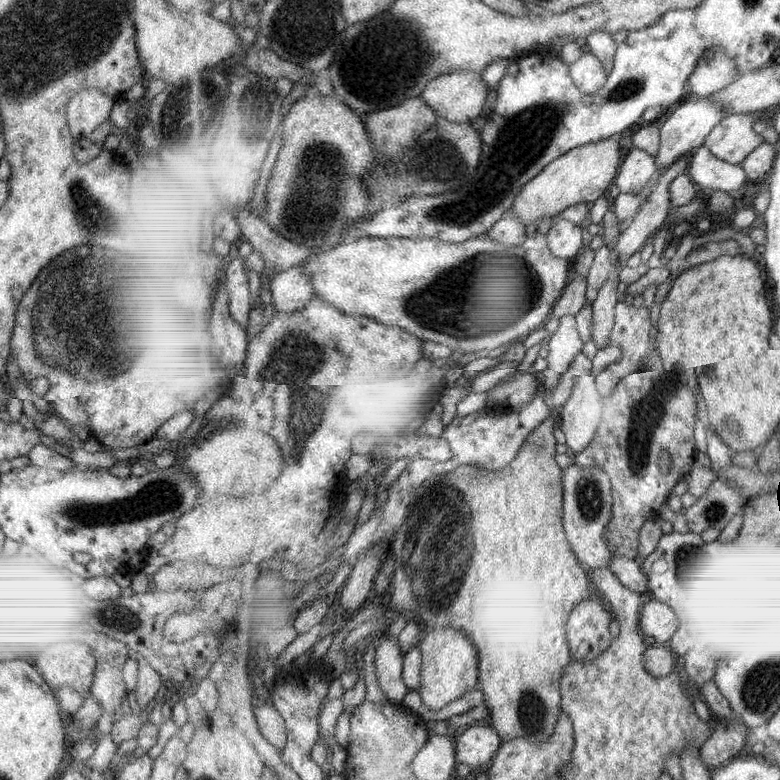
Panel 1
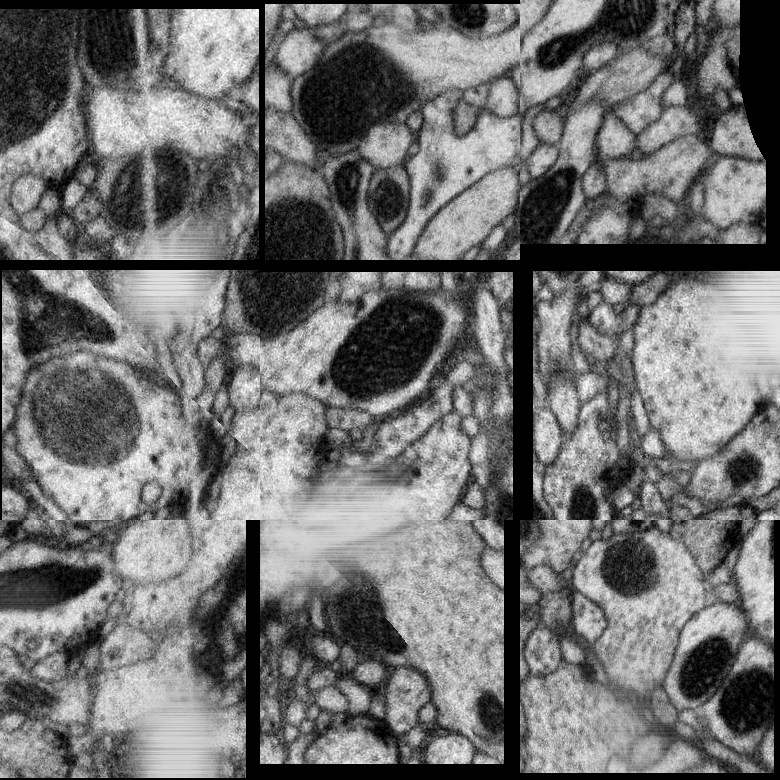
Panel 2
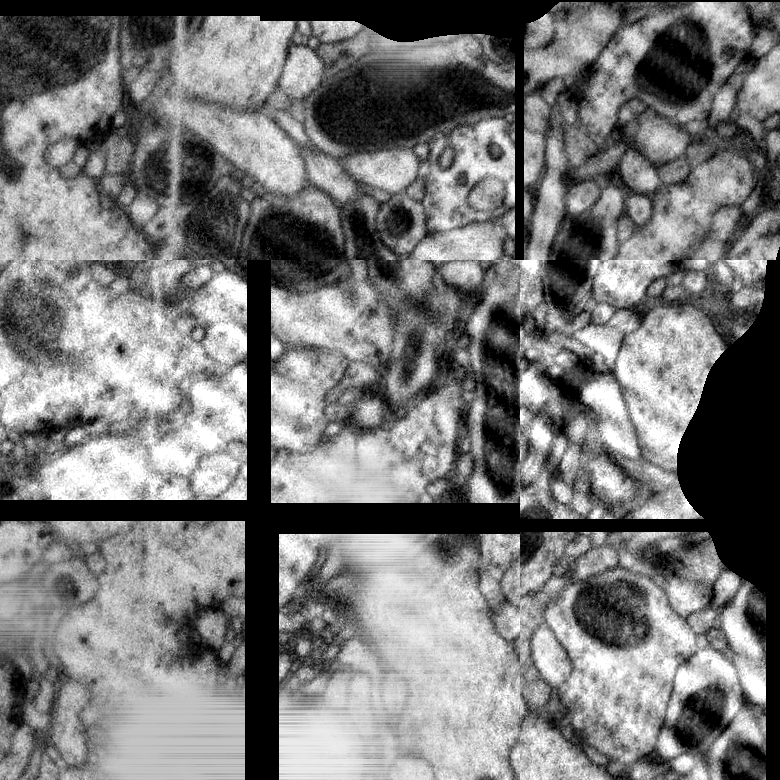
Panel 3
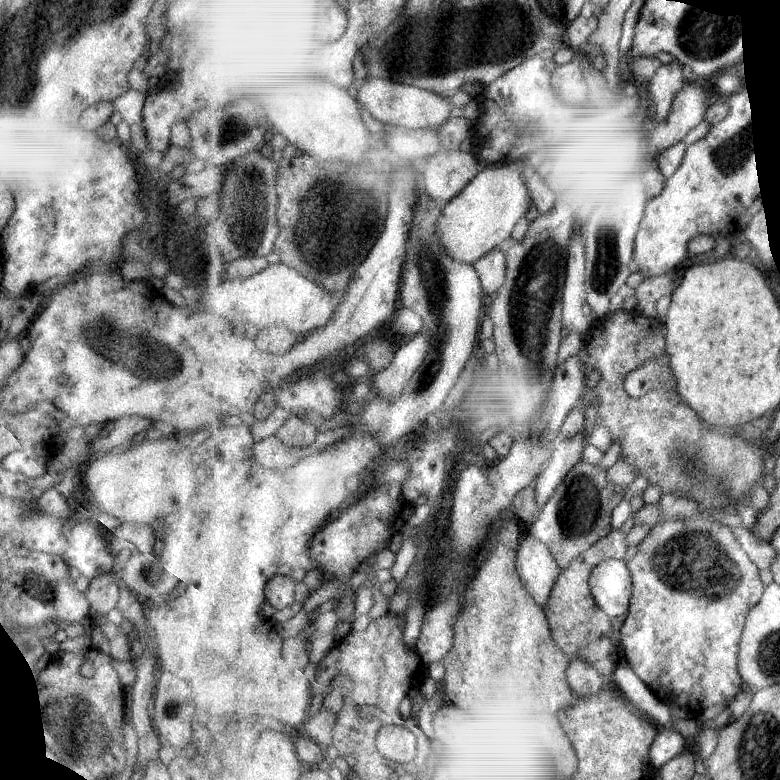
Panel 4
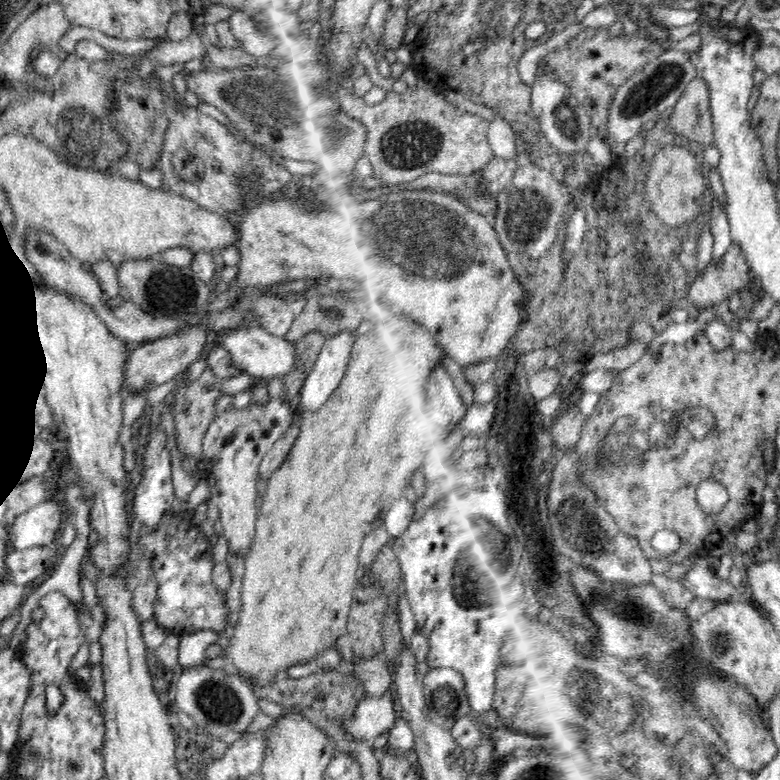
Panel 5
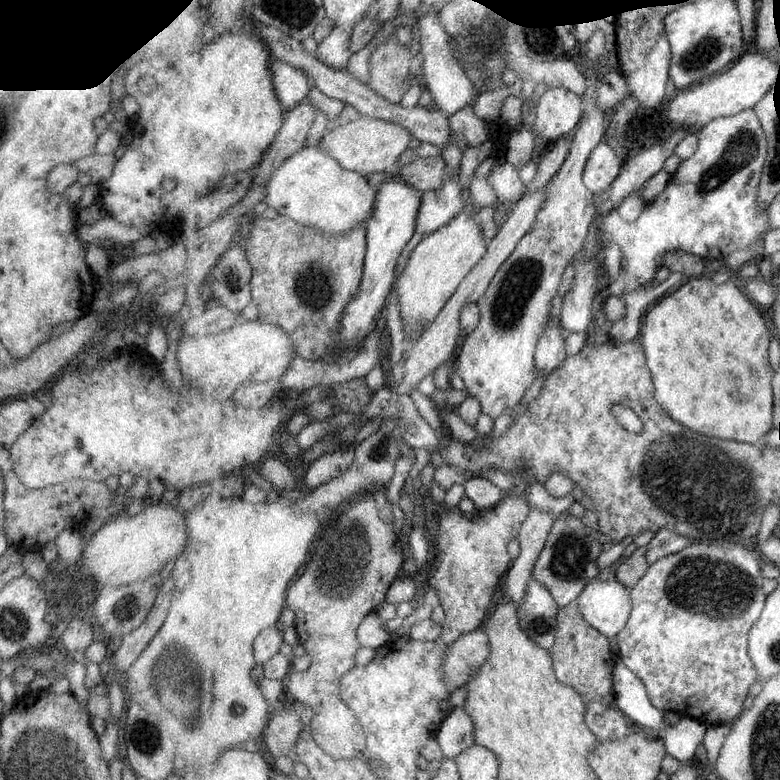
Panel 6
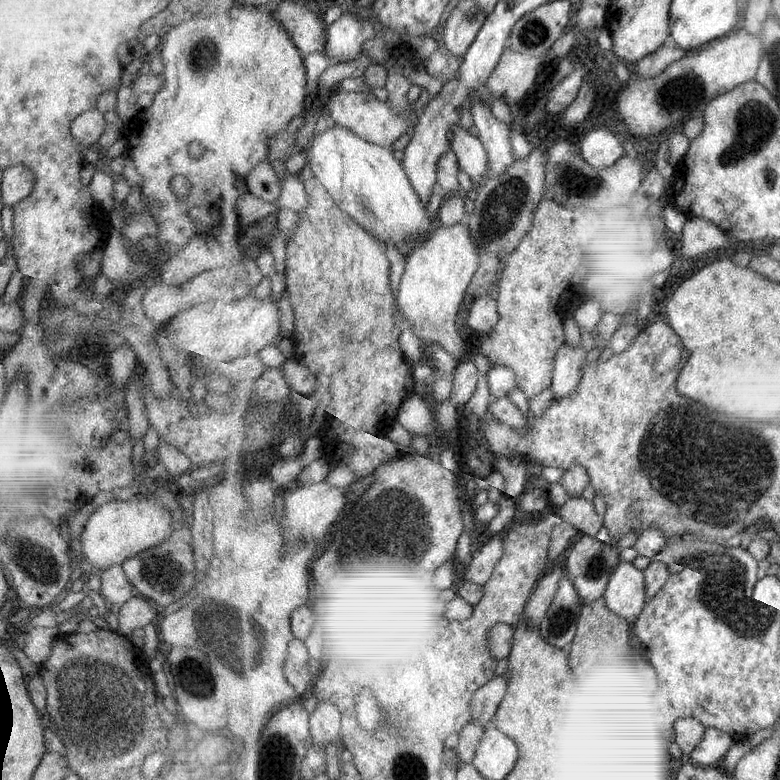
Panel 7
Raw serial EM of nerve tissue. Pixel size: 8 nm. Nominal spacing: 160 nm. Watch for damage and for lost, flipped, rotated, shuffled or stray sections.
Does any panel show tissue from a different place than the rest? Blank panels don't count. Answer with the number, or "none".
5

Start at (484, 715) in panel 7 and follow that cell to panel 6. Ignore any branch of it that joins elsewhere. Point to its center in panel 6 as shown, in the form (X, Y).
(458, 735)

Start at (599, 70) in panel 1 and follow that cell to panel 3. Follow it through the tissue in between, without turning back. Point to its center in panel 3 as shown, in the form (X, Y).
(536, 114)

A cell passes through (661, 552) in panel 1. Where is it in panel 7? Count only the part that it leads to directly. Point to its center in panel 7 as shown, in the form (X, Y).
(713, 630)

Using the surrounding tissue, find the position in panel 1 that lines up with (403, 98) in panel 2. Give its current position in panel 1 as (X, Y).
(470, 66)

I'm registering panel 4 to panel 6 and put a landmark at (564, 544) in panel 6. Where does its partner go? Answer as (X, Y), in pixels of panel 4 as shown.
(572, 509)

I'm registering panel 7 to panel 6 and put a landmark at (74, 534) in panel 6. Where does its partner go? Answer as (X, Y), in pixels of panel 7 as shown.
(85, 502)

